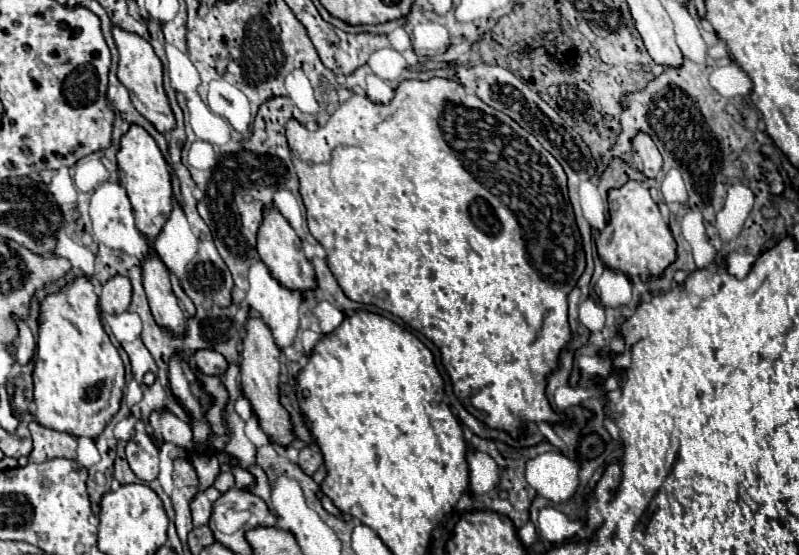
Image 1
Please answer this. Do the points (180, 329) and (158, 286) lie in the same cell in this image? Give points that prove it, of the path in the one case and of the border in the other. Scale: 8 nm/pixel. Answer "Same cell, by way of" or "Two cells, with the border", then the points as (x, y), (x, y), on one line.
Same cell, by way of (168, 308)

